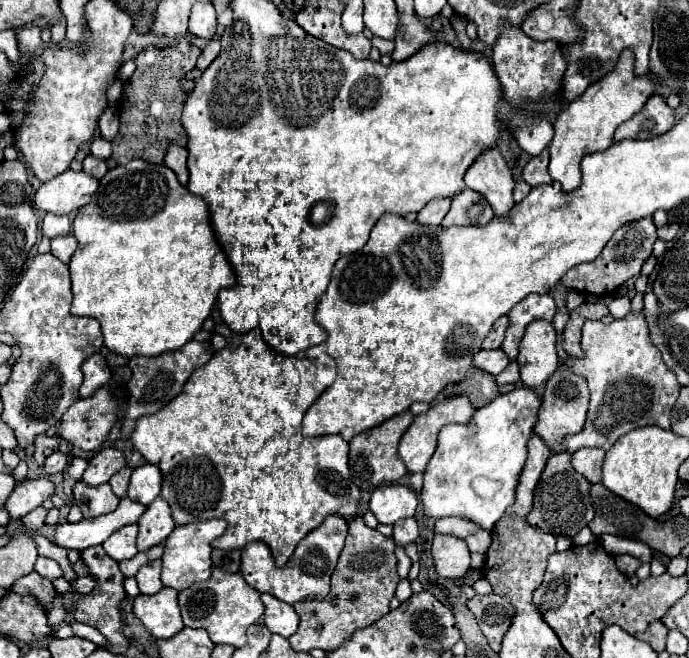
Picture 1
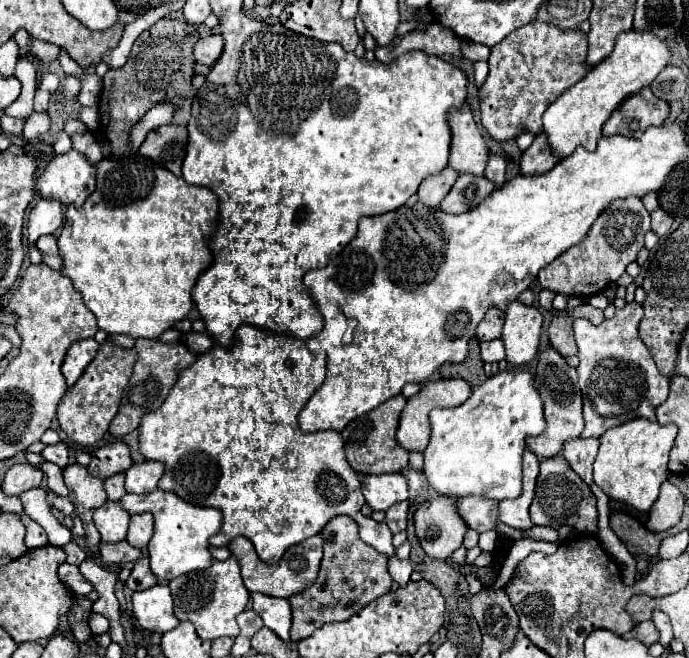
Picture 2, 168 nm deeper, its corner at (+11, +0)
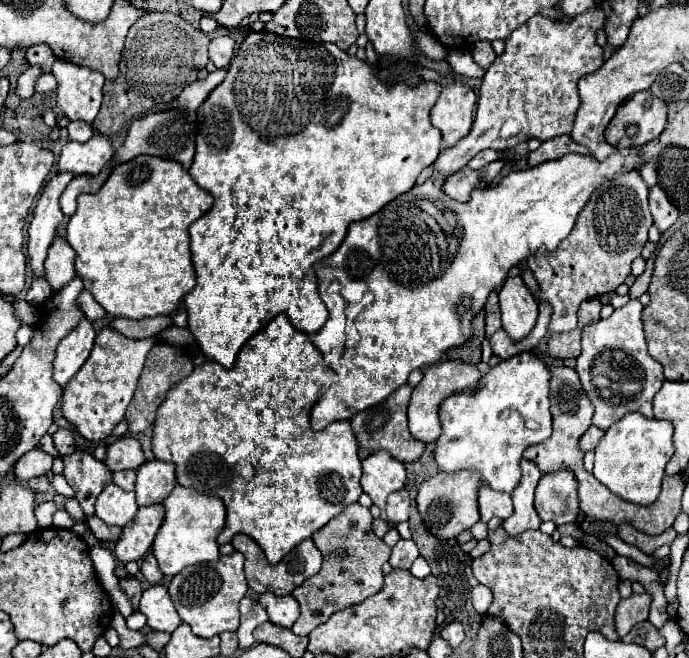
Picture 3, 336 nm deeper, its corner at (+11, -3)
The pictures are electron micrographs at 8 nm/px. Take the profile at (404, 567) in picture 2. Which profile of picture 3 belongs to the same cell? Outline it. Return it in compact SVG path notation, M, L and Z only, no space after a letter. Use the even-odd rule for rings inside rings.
M399 539L397 545L391 549L389 563L391 563L391 567L409 569L413 565L413 559L417 559L417 555L419 555L417 545L411 539Z

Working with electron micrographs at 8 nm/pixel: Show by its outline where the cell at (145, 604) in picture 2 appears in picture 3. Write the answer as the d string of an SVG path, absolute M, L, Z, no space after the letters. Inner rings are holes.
M151 585L143 591L141 603L139 603L139 611L147 617L147 625L153 631L165 631L165 633L173 633L179 623L181 617L175 611L175 605L167 593L165 585Z

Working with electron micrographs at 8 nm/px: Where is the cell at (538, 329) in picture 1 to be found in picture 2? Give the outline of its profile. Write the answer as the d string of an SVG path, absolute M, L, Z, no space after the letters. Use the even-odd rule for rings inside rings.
M517 300L509 304L501 340L507 350L505 360L511 368L523 368L537 356L541 322L541 312L535 306L525 306Z

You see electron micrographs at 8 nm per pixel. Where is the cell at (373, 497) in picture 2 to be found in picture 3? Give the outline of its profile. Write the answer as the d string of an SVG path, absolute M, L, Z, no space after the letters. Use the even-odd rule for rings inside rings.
M385 449L367 455L363 459L361 487L379 509L385 509L387 495L405 487L403 463L393 459L391 453Z

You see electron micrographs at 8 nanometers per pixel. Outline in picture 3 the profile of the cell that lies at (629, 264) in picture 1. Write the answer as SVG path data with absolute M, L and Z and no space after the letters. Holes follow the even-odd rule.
M639 171L621 173L615 179L603 181L601 189L593 193L589 205L579 213L569 237L553 253L537 249L527 265L535 275L539 287L539 301L551 305L549 331L571 331L577 327L577 309L583 301L615 291L631 273L631 263L641 255L647 241L647 229L653 218L647 207L649 187Z

